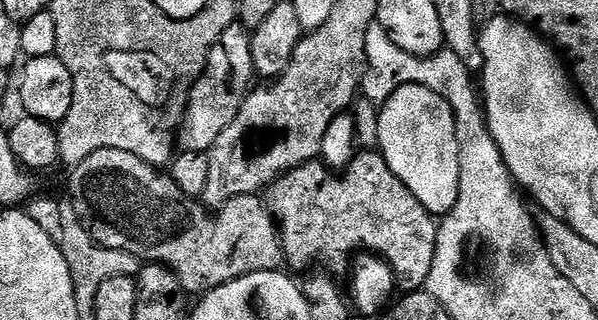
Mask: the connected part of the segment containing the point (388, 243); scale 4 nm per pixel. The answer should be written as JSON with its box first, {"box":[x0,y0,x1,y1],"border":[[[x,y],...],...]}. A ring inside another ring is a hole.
{"box":[264,150,439,292],"border":[[[363,150],[355,154],[354,160],[341,173],[331,171],[321,161],[300,165],[281,175],[266,188],[264,202],[270,210],[270,216],[278,224],[282,253],[288,267],[290,263],[291,272],[309,272],[314,269],[309,267],[323,263],[327,272],[339,273],[351,266],[355,253],[363,251],[377,255],[394,270],[397,286],[403,292],[425,288],[428,273],[432,273],[432,257],[436,257],[439,220],[430,215],[428,209],[416,201],[416,197],[412,197],[412,189],[408,189],[408,185],[404,185],[404,181],[392,173],[388,161],[377,150]]]}

